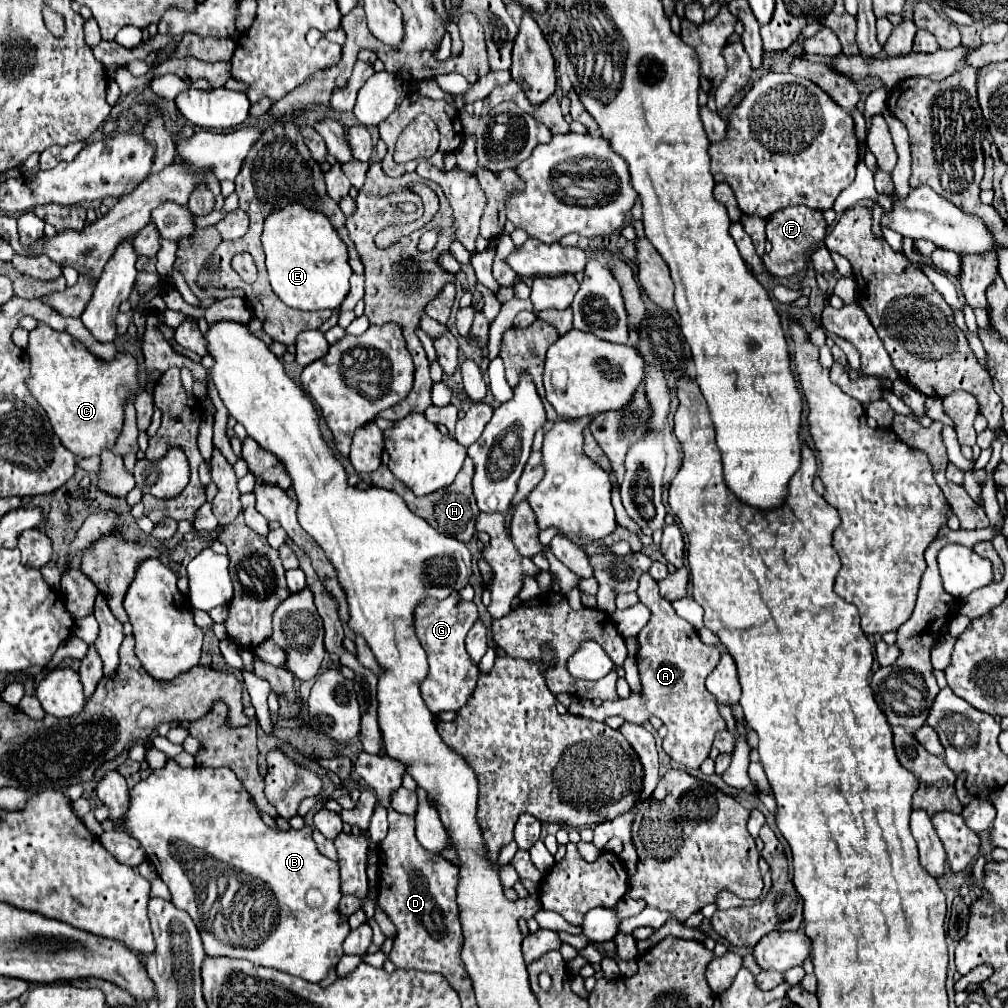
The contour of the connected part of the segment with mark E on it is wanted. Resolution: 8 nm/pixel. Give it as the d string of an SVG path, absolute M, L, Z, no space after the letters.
M288 203L282 209L274 209L264 219L260 239L270 285L280 301L304 311L340 307L350 289L348 279L352 277L352 267L348 263L346 243L342 243L338 231L324 213L308 209L302 203Z

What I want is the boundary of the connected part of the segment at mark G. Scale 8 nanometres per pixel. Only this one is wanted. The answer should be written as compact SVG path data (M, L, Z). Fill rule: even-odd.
M458 593L436 601L426 599L418 605L416 611L416 635L428 655L430 663L430 675L424 679L420 691L426 707L438 715L442 711L458 711L462 705L466 705L468 697L472 695L476 681L478 681L478 667L470 663L470 657L466 655L464 639L474 621L478 619L478 609L472 601L464 601Z

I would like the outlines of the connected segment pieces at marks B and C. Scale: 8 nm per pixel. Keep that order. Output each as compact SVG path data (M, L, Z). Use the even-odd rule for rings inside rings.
M170 757L162 769L154 769L146 781L140 781L130 791L130 811L128 811L128 819L126 819L126 827L124 829L126 829L126 833L134 835L134 839L138 839L142 843L142 847L146 849L148 859L158 869L156 873L168 885L168 889L172 893L172 903L178 909L184 909L194 919L194 923L196 923L196 927L200 931L204 949L206 949L206 953L210 957L248 959L254 965L272 967L272 969L284 971L288 975L302 977L302 979L306 979L310 983L320 983L322 979L328 977L328 971L332 967L336 967L336 963L344 955L342 943L346 939L346 933L350 933L350 925L348 925L348 917L338 911L338 903L340 903L340 897L342 897L342 891L340 891L340 873L338 873L340 867L338 867L338 863L332 861L332 859L328 859L328 857L324 857L316 849L316 843L312 839L312 827L308 827L308 825L304 825L302 829L292 829L290 827L290 831L268 827L262 821L262 817L256 811L256 807L252 805L248 791L242 787L242 783L234 775L234 771L230 771L226 767L220 767L220 769L202 769L202 767L184 769L184 767L180 767Z
M38 321L36 329L30 331L30 343L26 351L30 355L32 373L32 377L28 379L30 393L46 409L54 433L60 437L62 445L66 445L66 449L70 449L76 457L92 457L100 455L104 449L112 449L124 427L124 407L138 395L140 389L136 359L128 353L116 353L112 361L102 361L86 351L86 347L82 347L82 343L74 341L70 335L54 331L42 321Z

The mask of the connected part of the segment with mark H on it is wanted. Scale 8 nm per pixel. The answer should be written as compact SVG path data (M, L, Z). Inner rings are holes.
M466 459L466 461L464 461L464 467L460 469L460 473L456 475L456 479L454 479L448 487L444 487L442 491L430 493L430 495L426 495L426 497L416 497L402 481L398 481L398 479L388 471L386 465L380 465L380 467L372 473L372 483L374 483L376 487L390 489L390 491L398 493L400 497L404 497L406 503L408 503L408 507L410 507L410 511L414 511L418 517L422 517L424 521L428 521L436 531L440 531L440 533L444 533L444 535L448 535L448 537L454 537L454 539L458 539L460 543L468 543L468 541L472 541L472 537L476 535L474 523L476 523L478 513L480 513L480 509L478 509L478 505L476 505L476 499L474 499L474 495L472 495L472 483L470 483L470 481L472 481L472 475L474 475L472 471L474 471L474 465L470 463L470 459Z

